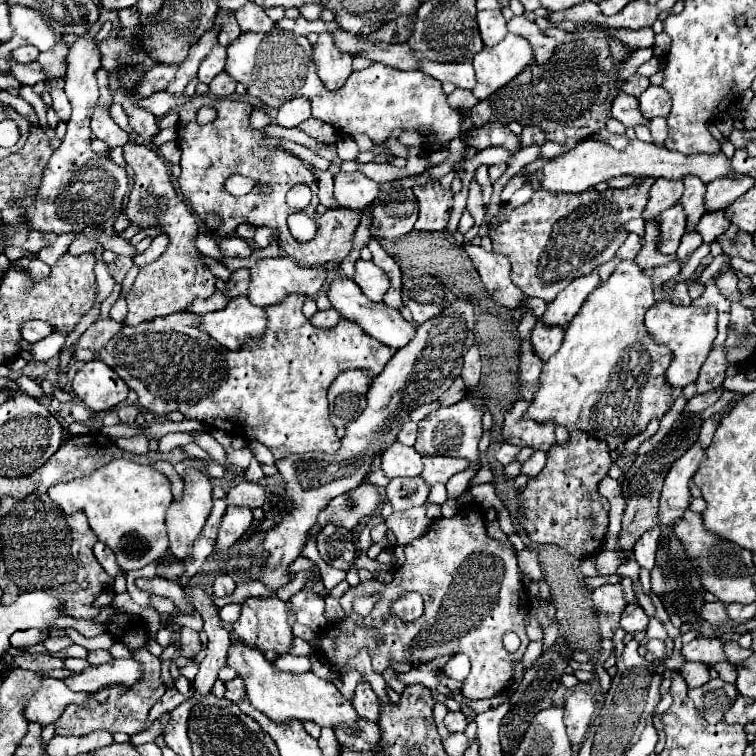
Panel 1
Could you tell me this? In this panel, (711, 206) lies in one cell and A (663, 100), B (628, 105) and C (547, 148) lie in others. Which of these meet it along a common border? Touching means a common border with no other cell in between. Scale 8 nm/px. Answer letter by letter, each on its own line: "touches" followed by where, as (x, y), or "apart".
A: apart
B: apart
C: apart

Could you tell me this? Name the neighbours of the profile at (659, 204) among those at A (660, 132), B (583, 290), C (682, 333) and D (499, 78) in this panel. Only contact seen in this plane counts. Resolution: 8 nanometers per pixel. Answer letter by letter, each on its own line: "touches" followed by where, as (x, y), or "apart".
A: apart
B: apart
C: apart
D: apart

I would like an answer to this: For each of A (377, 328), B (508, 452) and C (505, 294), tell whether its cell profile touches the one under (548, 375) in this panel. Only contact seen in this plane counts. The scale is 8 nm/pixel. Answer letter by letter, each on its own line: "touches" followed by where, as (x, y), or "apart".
A: apart
B: apart
C: apart

